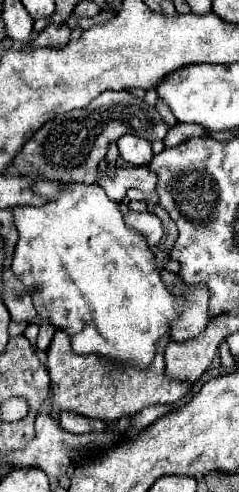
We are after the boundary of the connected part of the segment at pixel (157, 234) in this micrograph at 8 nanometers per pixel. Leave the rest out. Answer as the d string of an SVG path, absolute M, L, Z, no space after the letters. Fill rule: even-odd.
M130 210L125 214L124 221L130 229L135 229L139 235L143 235L149 245L159 245L163 237L163 227L153 213L135 213Z

